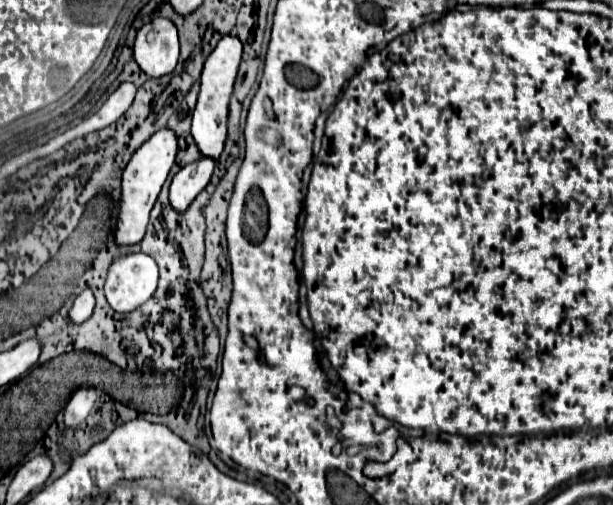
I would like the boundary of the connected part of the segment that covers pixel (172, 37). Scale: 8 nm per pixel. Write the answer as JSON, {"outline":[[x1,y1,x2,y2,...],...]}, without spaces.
{"outline":[[156,17,144,25,134,43,134,59,148,77,162,77,178,63,178,33,172,21]]}

